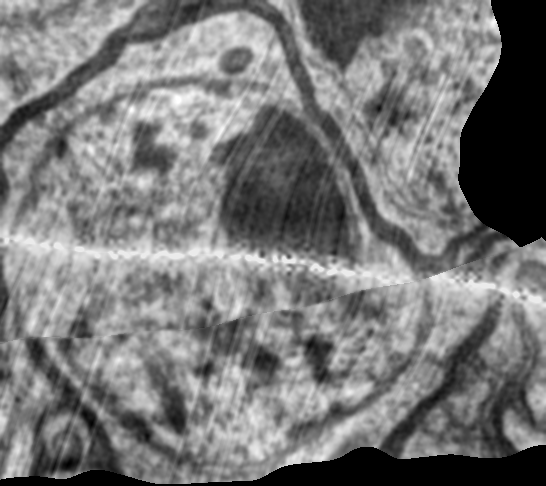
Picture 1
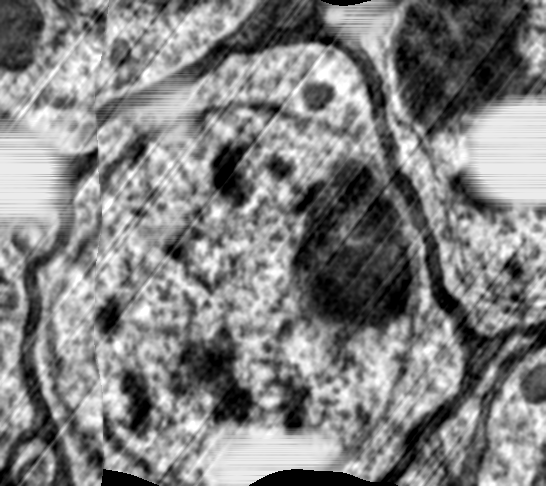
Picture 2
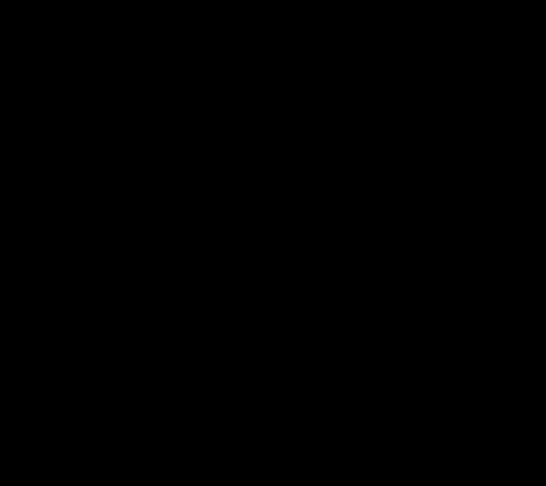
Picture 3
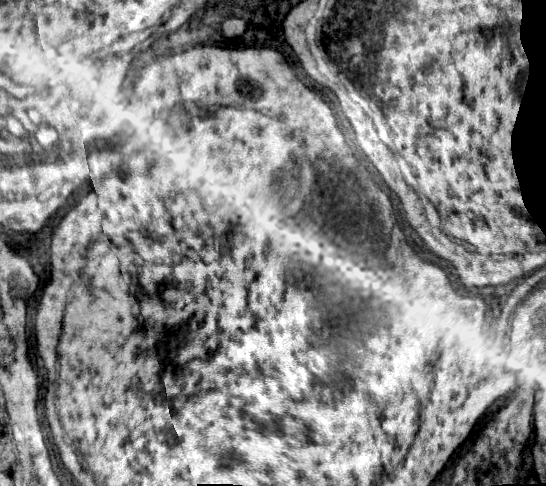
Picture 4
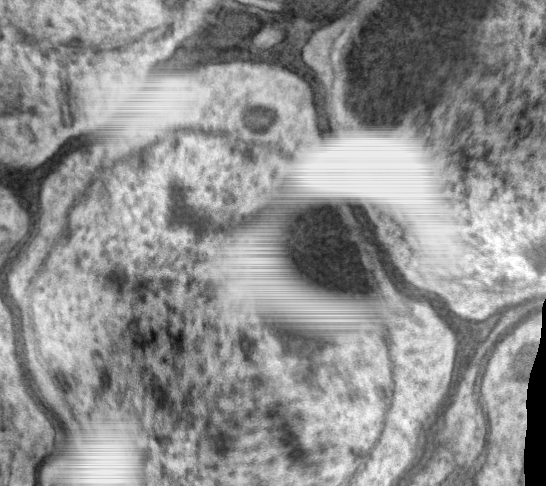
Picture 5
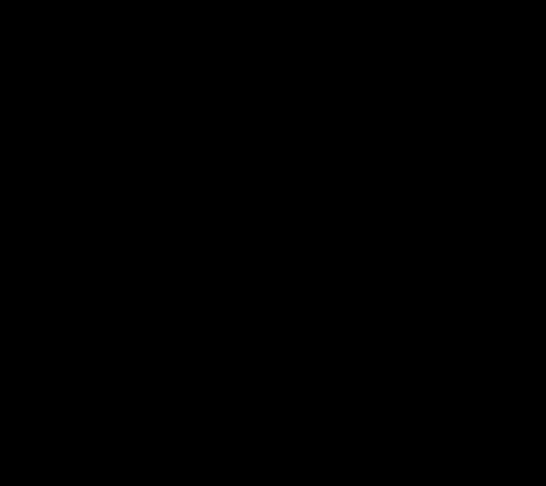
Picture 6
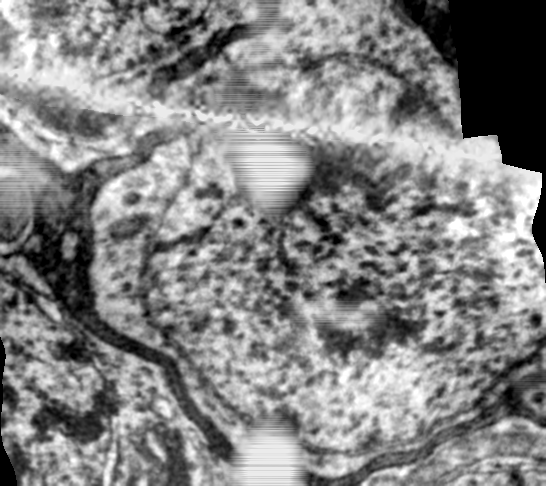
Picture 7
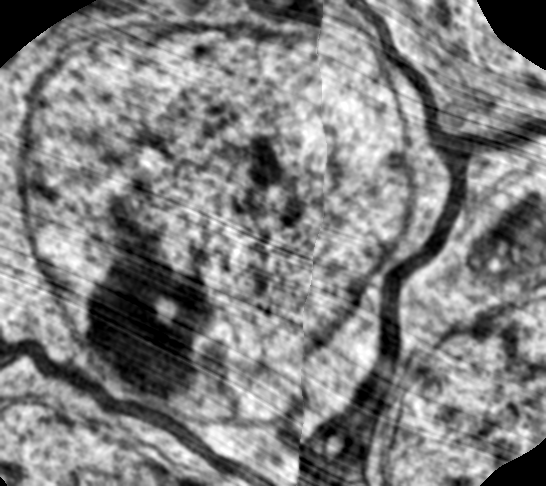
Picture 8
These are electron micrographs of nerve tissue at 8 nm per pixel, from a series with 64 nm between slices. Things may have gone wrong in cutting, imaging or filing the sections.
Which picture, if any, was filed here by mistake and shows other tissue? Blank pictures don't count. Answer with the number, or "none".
none

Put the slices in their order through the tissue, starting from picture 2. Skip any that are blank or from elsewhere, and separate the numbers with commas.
2, 1, 5, 4, 8, 7

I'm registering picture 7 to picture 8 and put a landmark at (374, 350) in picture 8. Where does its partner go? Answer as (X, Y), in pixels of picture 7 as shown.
(108, 321)

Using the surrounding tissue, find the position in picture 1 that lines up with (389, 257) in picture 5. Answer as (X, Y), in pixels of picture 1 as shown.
(361, 182)

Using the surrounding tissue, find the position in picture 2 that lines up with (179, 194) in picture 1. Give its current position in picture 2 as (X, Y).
(253, 233)

